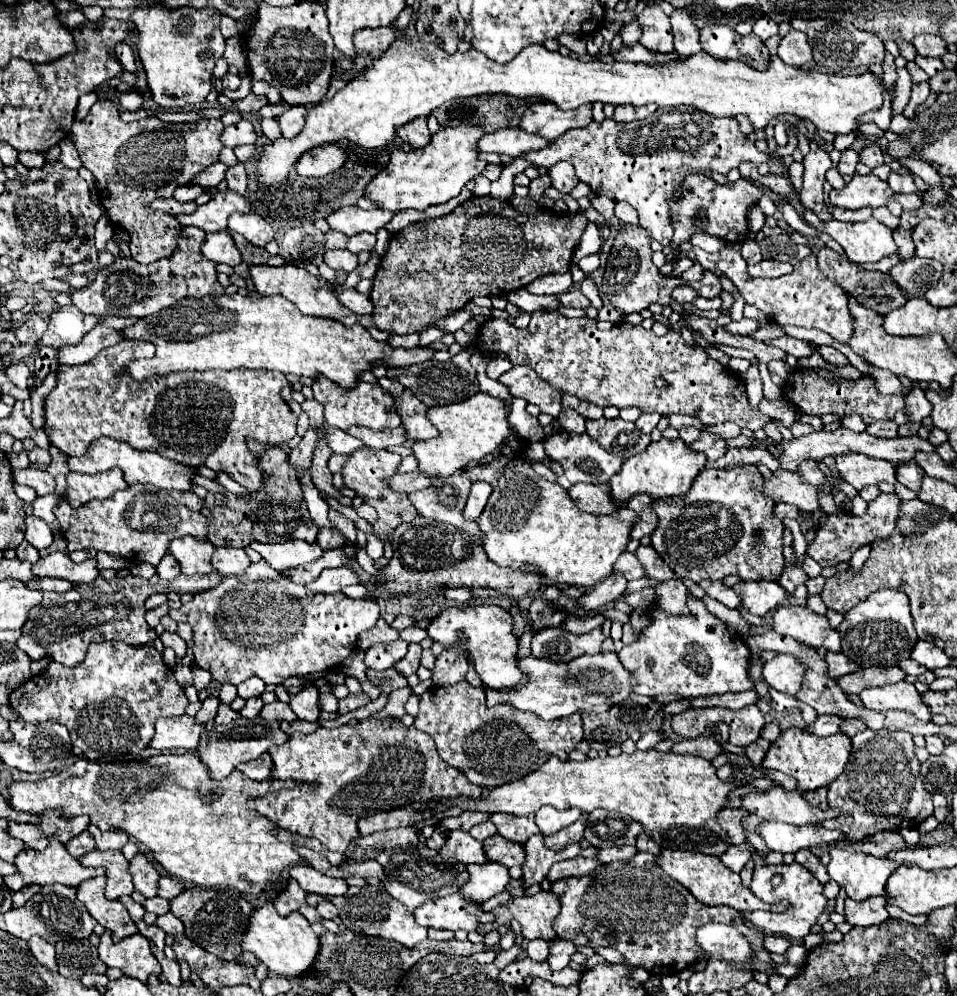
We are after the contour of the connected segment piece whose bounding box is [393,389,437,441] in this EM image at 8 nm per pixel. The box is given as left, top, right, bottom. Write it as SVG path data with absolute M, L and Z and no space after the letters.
M403 389L403 393L393 399L393 403L409 439L421 441L421 439L437 437L437 429L425 417L427 405L423 405L409 389Z

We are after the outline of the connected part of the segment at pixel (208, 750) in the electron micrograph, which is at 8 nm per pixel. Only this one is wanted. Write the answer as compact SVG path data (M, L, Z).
M239 717L233 723L227 725L217 725L215 721L209 721L205 725L205 731L201 733L201 743L197 747L199 759L209 767L209 777L211 779L225 779L239 763L259 759L271 745L283 745L289 737L279 729L277 721L265 723L261 717L245 719Z

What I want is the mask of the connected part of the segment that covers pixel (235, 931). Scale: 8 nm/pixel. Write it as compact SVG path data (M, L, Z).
M185 887L185 891L169 901L169 909L175 917L179 917L185 925L185 935L193 939L199 947L205 951L227 959L227 961L241 961L243 953L239 947L239 941L245 933L245 927L249 923L249 915L253 911L251 903L241 897L239 891L227 889L227 887L215 887L215 889L205 889L205 887Z

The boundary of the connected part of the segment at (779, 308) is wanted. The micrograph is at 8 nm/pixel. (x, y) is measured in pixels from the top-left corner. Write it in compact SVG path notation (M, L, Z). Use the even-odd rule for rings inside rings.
M725 247L719 253L705 253L701 249L693 249L695 261L703 269L713 270L715 267L727 275L743 299L763 311L777 325L795 325L795 327L813 327L829 333L839 343L849 343L853 335L853 317L847 307L847 291L837 283L829 281L817 267L817 257L811 253L801 263L793 267L789 275L781 275L777 279L755 279L747 273L747 263L741 253Z

